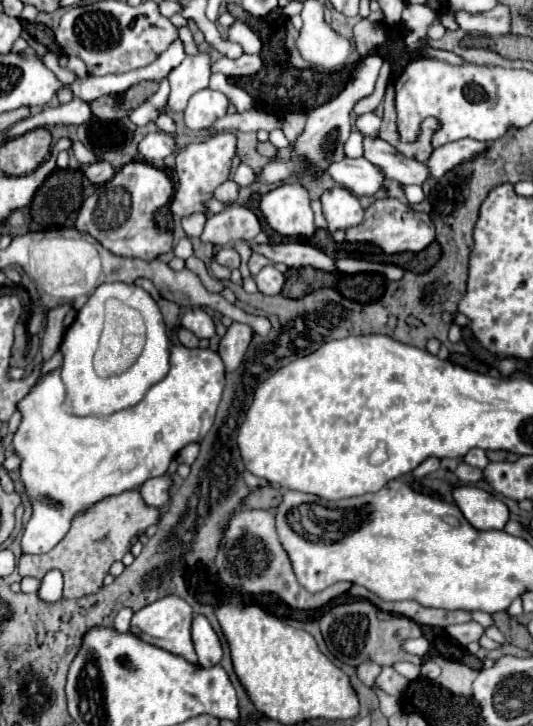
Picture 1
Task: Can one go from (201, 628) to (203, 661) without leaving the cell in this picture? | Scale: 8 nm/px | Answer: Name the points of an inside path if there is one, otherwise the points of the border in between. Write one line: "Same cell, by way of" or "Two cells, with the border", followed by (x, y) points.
Same cell, by way of (202, 645)

